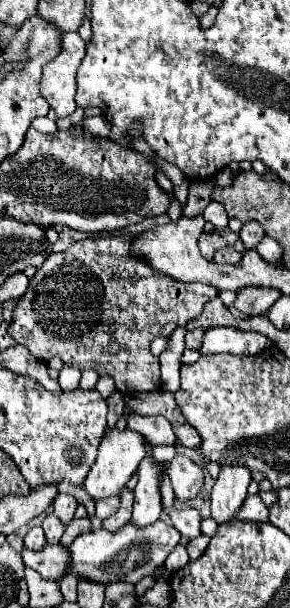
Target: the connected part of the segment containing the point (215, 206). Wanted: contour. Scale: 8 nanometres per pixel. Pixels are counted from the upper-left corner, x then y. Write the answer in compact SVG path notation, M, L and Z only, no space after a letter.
M211 201L207 205L207 209L203 211L203 217L205 217L205 221L209 221L217 229L225 229L227 223L229 223L229 217L227 217L223 205L217 203L217 201Z

